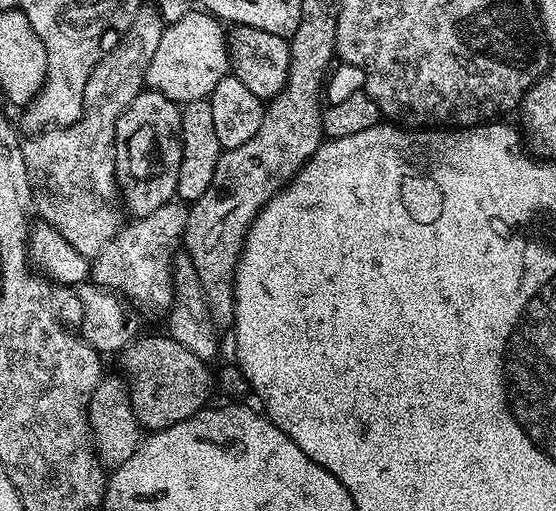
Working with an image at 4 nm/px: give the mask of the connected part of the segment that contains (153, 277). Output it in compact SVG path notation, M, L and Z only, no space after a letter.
M181 201L169 202L143 218L134 218L92 260L92 281L105 286L142 310L169 311L175 301L172 253L177 251L186 232L188 210Z

